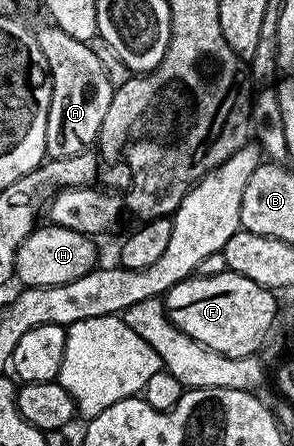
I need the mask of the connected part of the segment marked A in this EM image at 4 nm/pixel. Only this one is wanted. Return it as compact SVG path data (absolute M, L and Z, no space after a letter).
M54 23L46 24L34 30L51 73L51 106L45 147L48 158L72 157L88 152L98 142L99 128L105 123L113 86L109 83L109 75L105 75L105 67L101 67L101 59L93 55L88 42L73 39L73 35L61 31Z

